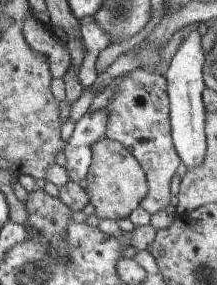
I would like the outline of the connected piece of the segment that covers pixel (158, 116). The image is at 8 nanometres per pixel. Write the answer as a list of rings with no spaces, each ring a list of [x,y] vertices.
[[[143,68],[124,75],[108,101],[105,138],[121,142],[137,159],[145,173],[147,195],[139,205],[149,214],[165,210],[170,205],[171,178],[181,161],[175,150],[170,127],[170,107],[166,77]]]

